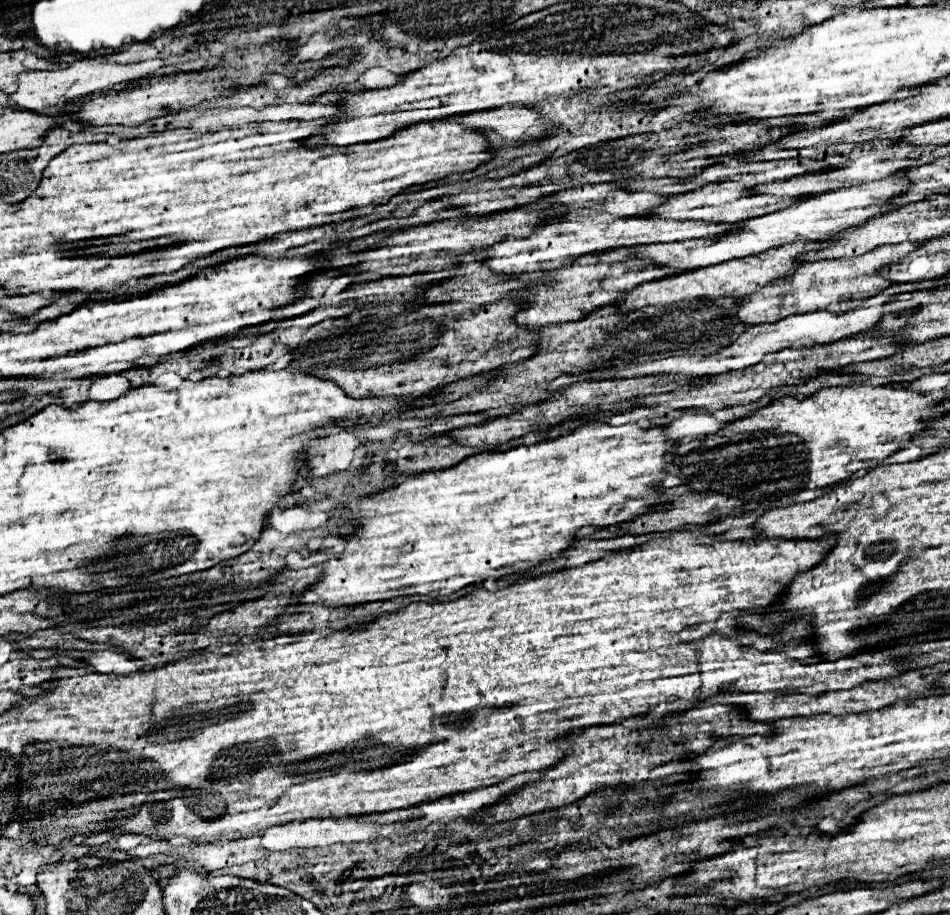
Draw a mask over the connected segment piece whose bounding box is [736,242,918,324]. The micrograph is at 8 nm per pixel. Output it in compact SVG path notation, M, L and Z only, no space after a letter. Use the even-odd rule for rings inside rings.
M902 242L896 246L878 246L862 256L850 258L850 260L820 260L820 262L802 262L798 266L798 274L794 278L782 278L778 282L770 282L770 286L764 286L762 290L742 298L736 306L736 316L742 318L746 324L760 324L760 322L776 322L780 318L786 318L790 314L804 314L812 310L824 310L828 304L838 302L842 298L868 298L890 286L890 280L884 280L876 276L876 270L884 264L894 264L902 260L910 250L914 250L918 244ZM868 294L868 296L860 296Z

